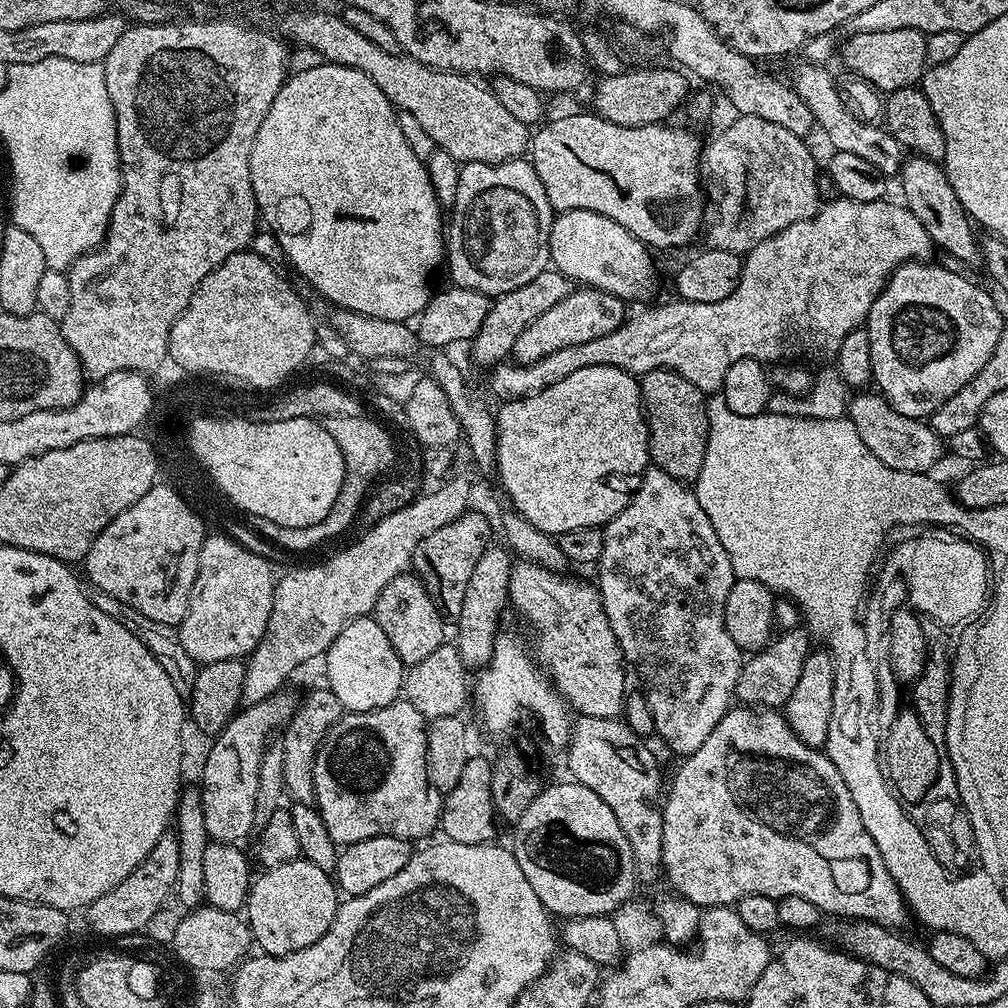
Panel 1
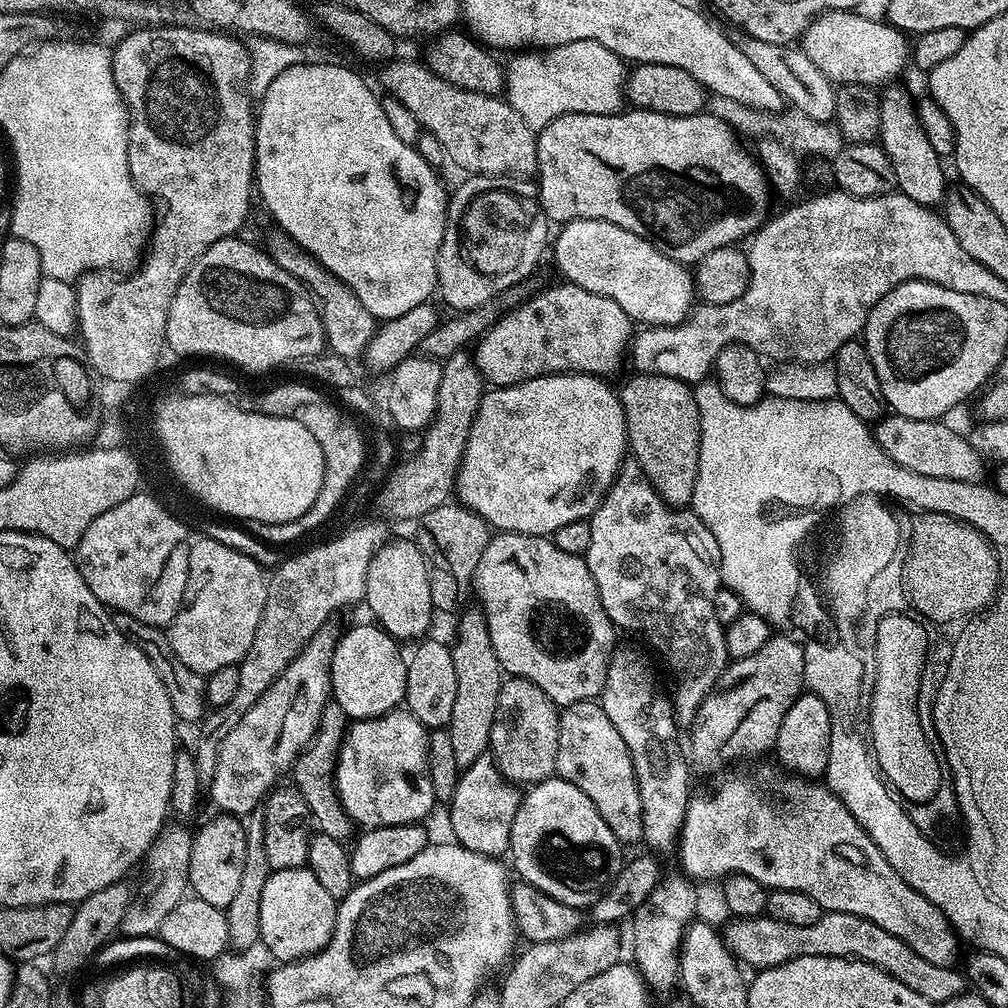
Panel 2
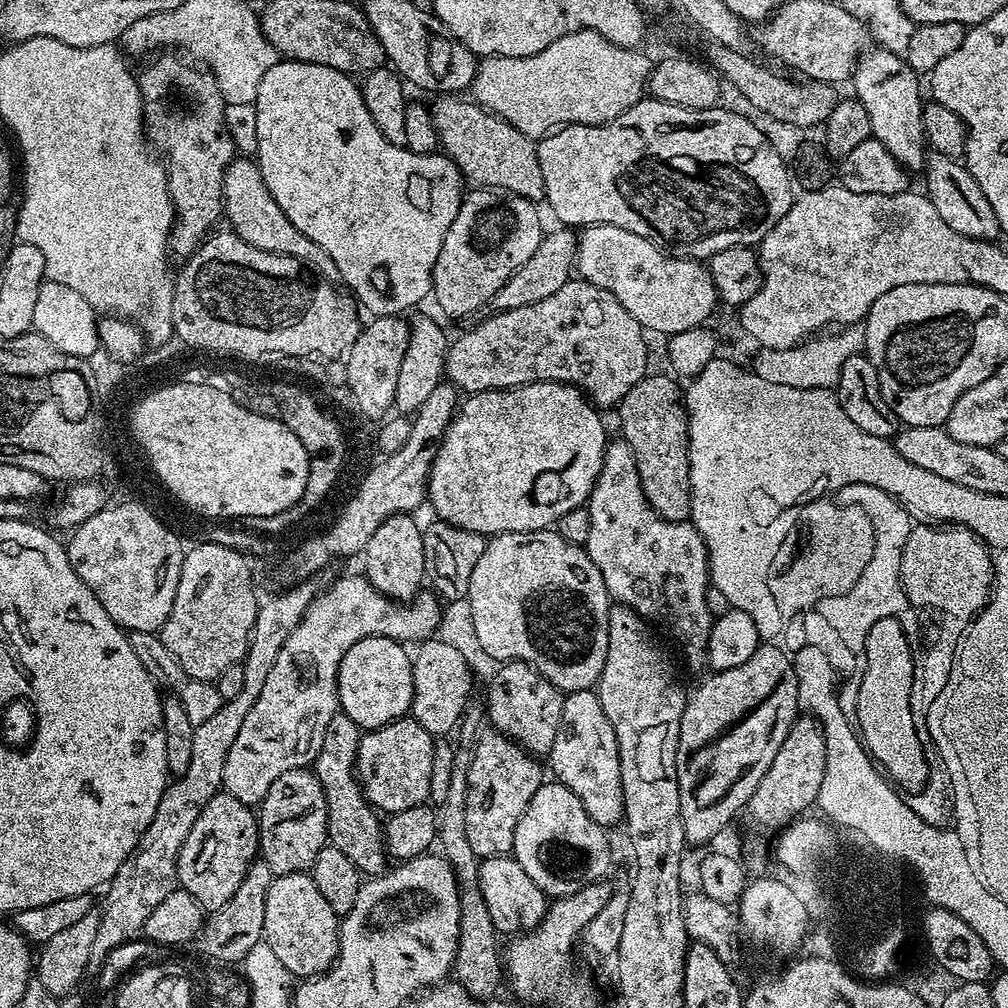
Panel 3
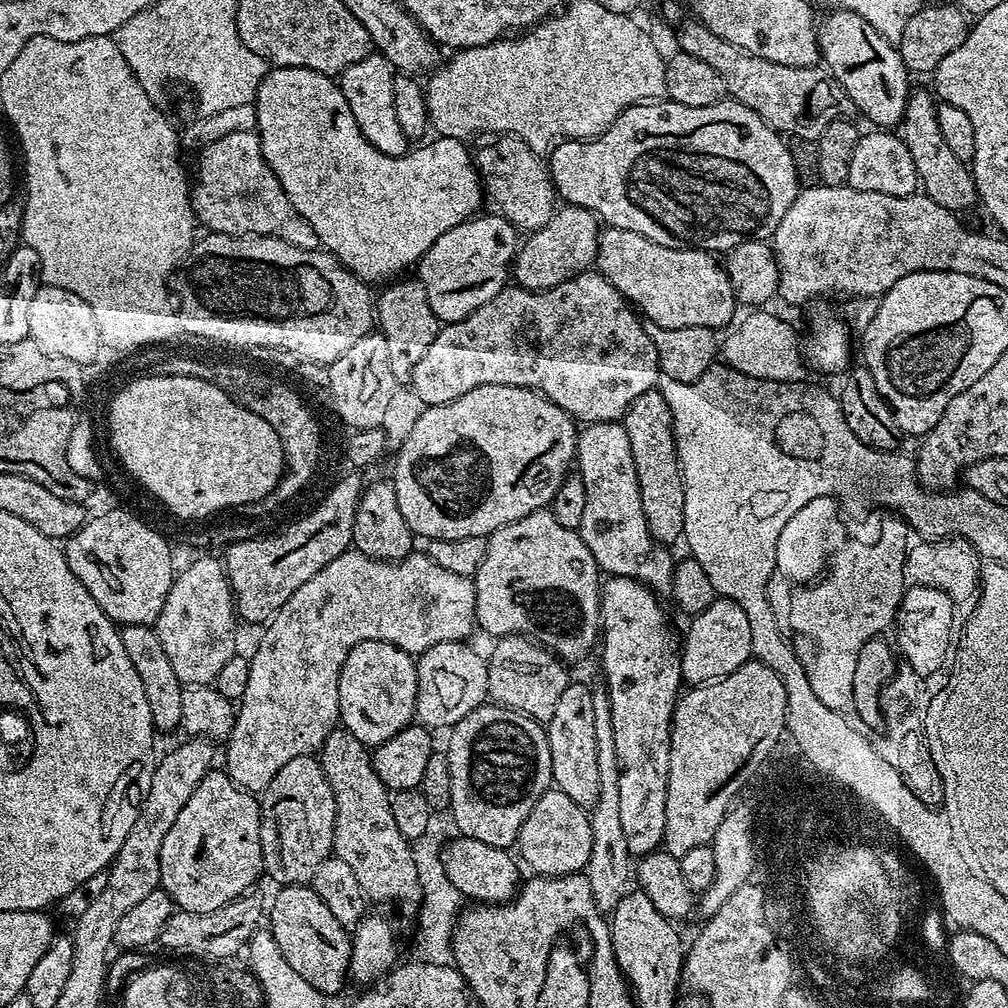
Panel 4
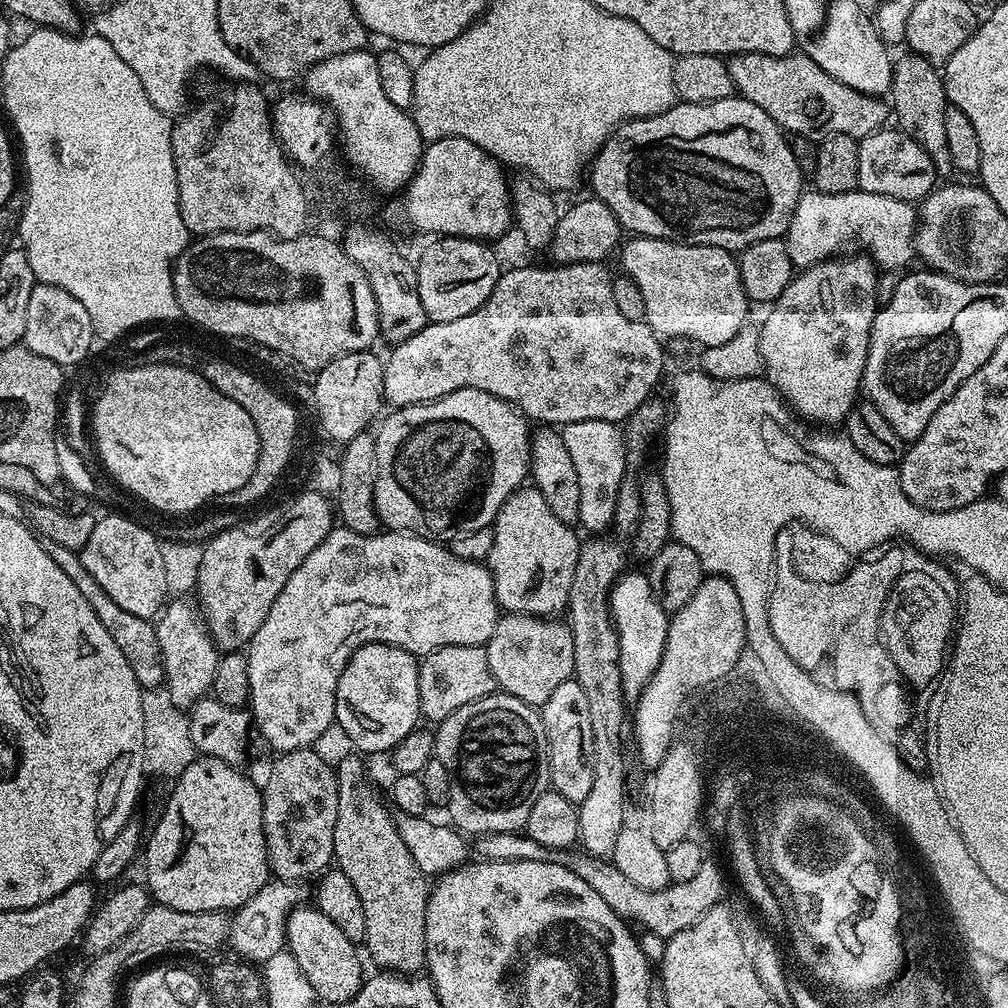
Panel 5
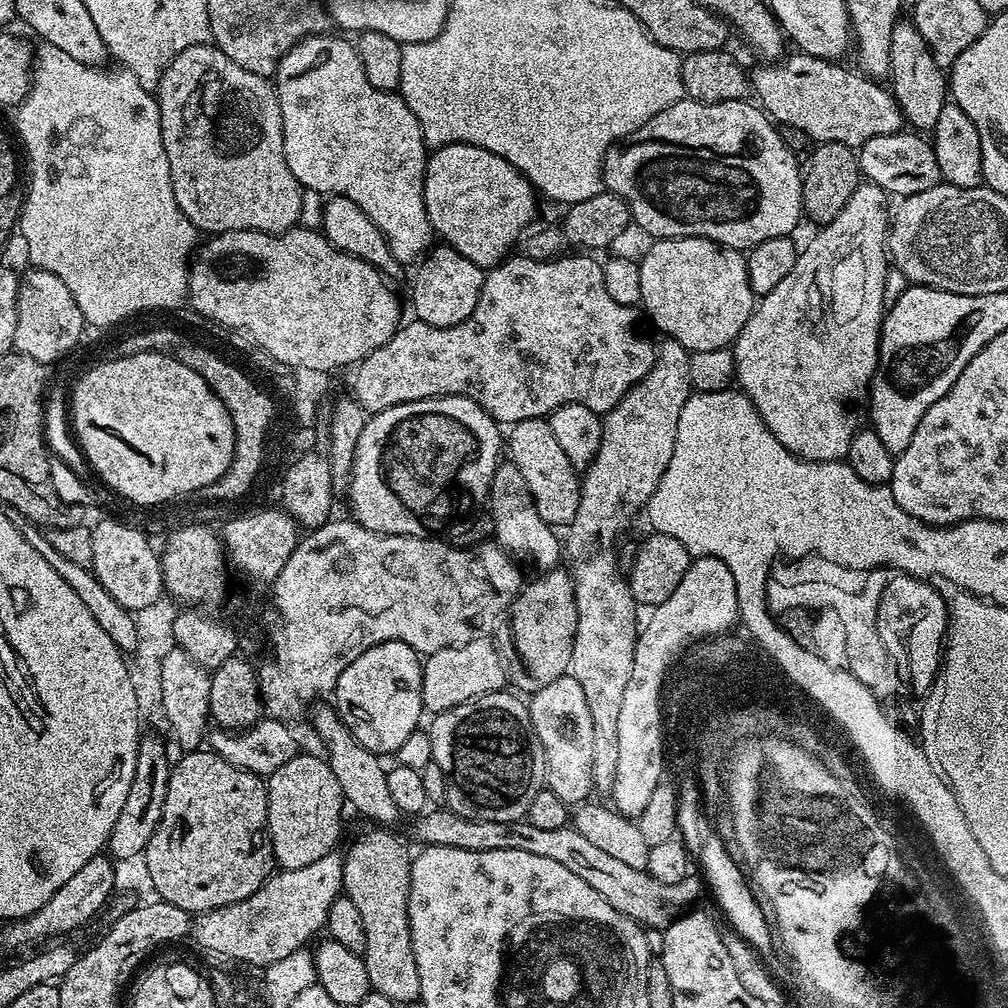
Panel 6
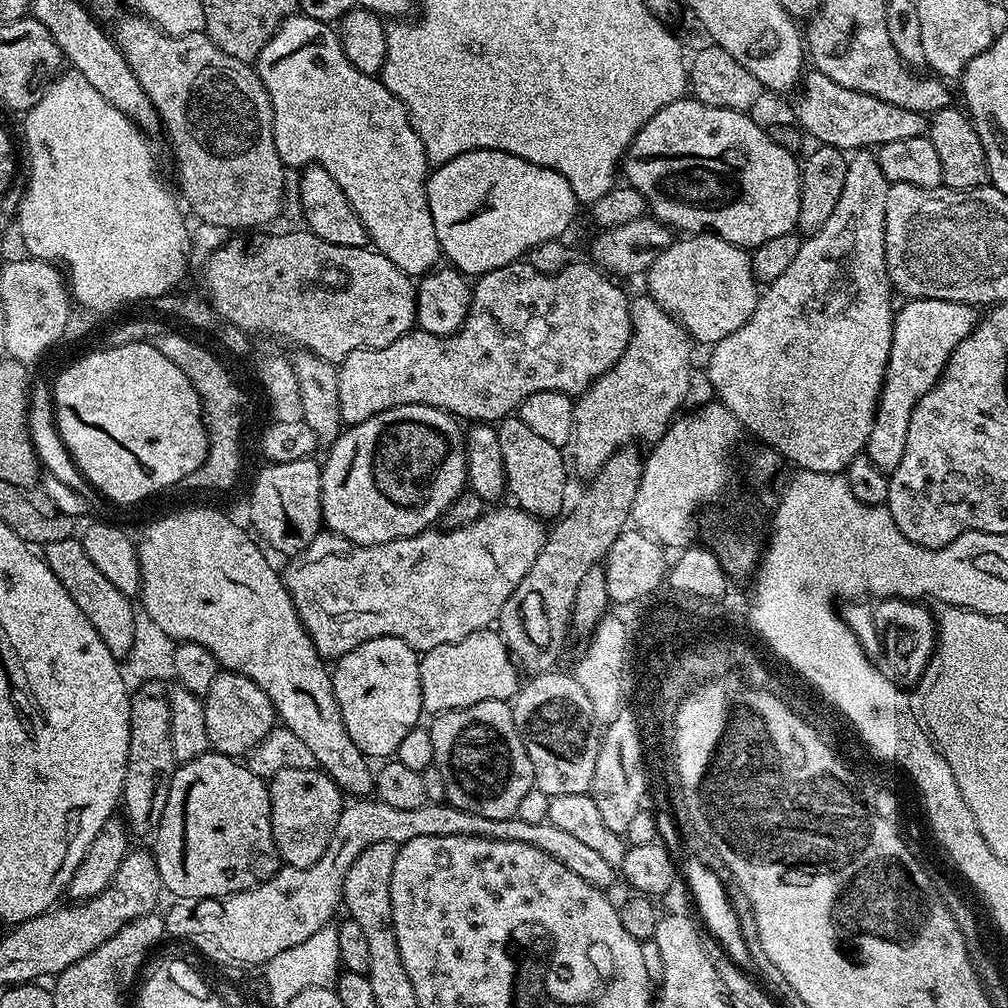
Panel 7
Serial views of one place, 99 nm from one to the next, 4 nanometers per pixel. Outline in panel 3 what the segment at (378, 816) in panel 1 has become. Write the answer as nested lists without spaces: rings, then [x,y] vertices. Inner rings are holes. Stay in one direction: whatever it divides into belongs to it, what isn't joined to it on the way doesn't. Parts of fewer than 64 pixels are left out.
[[[411,718],[365,731],[356,755],[356,779],[373,808],[384,814],[408,810],[428,800],[434,738]]]

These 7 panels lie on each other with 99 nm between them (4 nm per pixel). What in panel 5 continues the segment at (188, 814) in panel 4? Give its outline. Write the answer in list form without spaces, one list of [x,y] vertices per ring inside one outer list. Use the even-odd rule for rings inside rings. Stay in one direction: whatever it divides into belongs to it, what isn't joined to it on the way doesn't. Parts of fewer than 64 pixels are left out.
[[[197,755],[190,762],[180,776],[175,777],[172,793],[168,796],[168,801],[164,804],[164,813],[160,816],[160,821],[152,828],[152,833],[147,833],[146,843],[142,848],[142,862],[144,858],[144,872],[148,875],[146,887],[150,893],[151,899],[158,904],[165,904],[168,908],[182,910],[183,912],[223,912],[225,910],[235,910],[241,908],[262,886],[269,883],[270,869],[268,866],[268,847],[264,837],[264,797],[259,783],[255,784],[246,773],[235,764],[227,764],[213,756]]]

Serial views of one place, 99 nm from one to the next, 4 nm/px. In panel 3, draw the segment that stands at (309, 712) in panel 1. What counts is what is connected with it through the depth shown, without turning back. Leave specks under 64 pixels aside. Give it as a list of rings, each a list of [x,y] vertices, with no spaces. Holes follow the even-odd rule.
[[[337,711],[326,726],[322,750],[316,756],[314,771],[326,794],[328,807],[328,839],[331,847],[342,850],[361,873],[379,876],[389,867],[382,816],[364,796],[360,781],[356,779],[356,755],[362,730],[345,712]]]

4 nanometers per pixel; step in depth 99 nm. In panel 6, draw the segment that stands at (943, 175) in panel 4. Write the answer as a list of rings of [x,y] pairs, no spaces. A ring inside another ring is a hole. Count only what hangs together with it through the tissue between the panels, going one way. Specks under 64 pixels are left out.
[[[911,19],[897,20],[894,30],[890,34],[888,76],[890,81],[892,80],[890,91],[898,102],[905,121],[921,133],[931,133],[932,128],[938,122],[938,113],[942,111],[942,106],[949,103],[950,80],[945,69],[940,68],[938,62],[934,62],[934,58],[930,54],[930,46],[926,46],[926,38],[922,38],[922,34],[918,34]]]

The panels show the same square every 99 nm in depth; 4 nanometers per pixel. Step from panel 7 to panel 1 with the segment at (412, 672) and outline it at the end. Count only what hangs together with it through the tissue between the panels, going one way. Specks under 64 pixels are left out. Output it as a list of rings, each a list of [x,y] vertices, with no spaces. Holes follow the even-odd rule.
[[[375,618],[350,622],[350,626],[334,638],[323,664],[328,671],[327,687],[348,712],[369,712],[401,699],[406,666],[398,658],[394,646],[390,646],[390,638],[382,634],[382,626],[378,626]]]

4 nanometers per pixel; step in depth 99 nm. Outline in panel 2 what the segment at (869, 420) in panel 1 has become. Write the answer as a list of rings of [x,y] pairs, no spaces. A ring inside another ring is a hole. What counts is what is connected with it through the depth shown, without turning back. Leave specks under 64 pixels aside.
[[[888,414],[875,423],[873,436],[888,457],[916,474],[979,483],[984,478],[985,461],[962,432],[960,434],[944,423],[946,422],[942,420],[907,419]]]

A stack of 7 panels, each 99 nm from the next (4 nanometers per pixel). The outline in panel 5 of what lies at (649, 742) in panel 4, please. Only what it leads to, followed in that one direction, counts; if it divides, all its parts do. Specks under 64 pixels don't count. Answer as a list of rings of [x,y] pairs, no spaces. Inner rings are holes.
[[[625,571],[616,579],[612,593],[608,595],[608,605],[612,611],[612,625],[618,634],[618,654],[620,655],[620,673],[625,701],[636,702],[644,695],[644,690],[652,680],[652,675],[662,662],[668,637],[669,613],[665,612],[660,599],[652,589],[647,575],[643,571]]]

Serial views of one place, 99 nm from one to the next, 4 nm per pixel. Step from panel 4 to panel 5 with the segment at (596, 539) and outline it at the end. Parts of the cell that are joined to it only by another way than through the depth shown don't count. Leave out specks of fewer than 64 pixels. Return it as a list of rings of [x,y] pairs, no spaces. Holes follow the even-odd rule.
[[[605,420],[570,422],[569,424],[563,425],[563,427],[559,429],[559,433],[560,437],[562,438],[562,442],[566,442],[566,450],[570,453],[570,462],[574,462],[574,471],[578,474],[578,490],[580,491],[578,494],[578,510],[580,511],[580,518],[578,521],[579,527],[581,529],[584,527],[586,531],[592,532],[588,534],[604,534],[600,532],[604,532],[607,530],[607,528],[611,529],[613,527],[612,519],[616,513],[616,499],[618,498],[621,488],[625,487],[626,484],[626,480],[624,480],[624,471],[626,471],[628,468],[628,455],[630,455],[630,449],[626,443],[625,433],[622,431],[620,424],[611,424]]]

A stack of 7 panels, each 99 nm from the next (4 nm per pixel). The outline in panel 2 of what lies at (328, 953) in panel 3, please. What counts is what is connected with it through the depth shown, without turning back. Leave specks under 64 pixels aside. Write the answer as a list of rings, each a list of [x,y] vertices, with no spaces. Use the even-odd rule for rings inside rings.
[[[311,868],[275,870],[262,890],[259,943],[276,962],[313,956],[330,942],[336,925],[337,907],[338,901],[318,883]]]

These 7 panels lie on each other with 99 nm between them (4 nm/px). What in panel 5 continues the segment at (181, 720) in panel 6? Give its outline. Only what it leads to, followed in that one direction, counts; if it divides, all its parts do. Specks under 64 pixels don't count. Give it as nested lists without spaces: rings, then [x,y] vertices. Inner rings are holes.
[[[173,599],[163,609],[162,615],[155,621],[155,625],[160,657],[164,667],[163,687],[166,689],[166,695],[173,706],[187,710],[211,693],[214,670],[218,666],[221,653],[208,634],[208,626],[204,623],[204,617],[199,607],[191,599]]]

